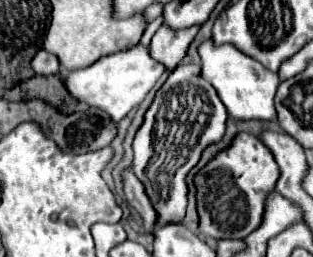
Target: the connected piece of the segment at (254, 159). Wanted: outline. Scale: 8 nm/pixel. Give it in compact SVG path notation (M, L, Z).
M236 133L232 143L194 175L200 233L214 239L244 239L250 235L262 221L264 199L276 187L278 175L270 149L252 133Z

